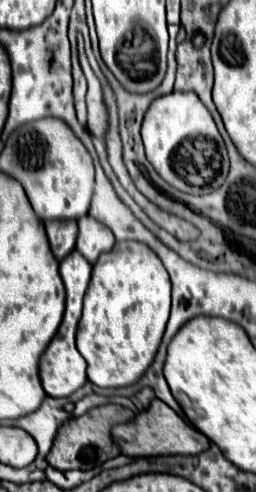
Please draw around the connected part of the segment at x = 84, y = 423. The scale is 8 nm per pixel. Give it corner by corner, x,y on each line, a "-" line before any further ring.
102,405
96,407
92,411
88,411
86,415
78,417
78,419
68,419
60,429
58,435
54,439
54,445
48,453
48,463
58,469
58,471
68,471
68,469
92,469
102,465
106,459
120,455
120,449
116,447
110,429
118,423
128,423
134,419
134,413
126,407
120,405

